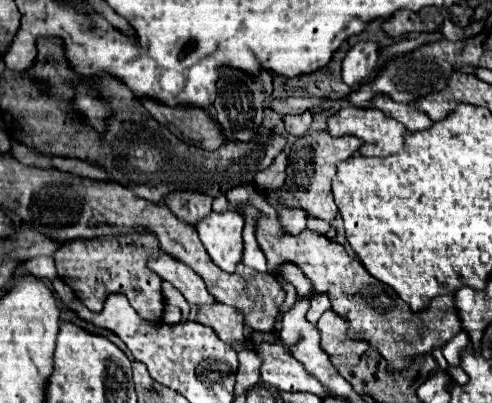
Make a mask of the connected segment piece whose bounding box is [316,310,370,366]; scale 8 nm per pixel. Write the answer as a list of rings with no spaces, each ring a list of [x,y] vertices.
[[[326,310],[316,324],[320,332],[320,348],[330,356],[334,366],[340,364],[358,364],[362,354],[370,348],[364,340],[350,340],[346,336],[346,320],[340,318],[334,310]]]

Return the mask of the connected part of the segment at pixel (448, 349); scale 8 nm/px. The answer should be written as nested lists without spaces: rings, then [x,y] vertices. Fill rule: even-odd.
[[[460,332],[458,336],[454,336],[444,348],[442,348],[442,354],[446,358],[446,362],[450,366],[460,366],[460,360],[462,360],[462,352],[468,348],[468,334],[466,332]]]

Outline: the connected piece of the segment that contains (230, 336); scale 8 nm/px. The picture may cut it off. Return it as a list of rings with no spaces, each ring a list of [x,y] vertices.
[[[212,304],[212,306],[198,306],[198,320],[210,326],[220,340],[226,344],[236,344],[244,340],[244,320],[242,312],[230,308],[226,304]]]

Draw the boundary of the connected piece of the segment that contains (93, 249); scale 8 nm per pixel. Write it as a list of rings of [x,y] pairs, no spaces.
[[[150,232],[132,234],[126,238],[114,240],[74,240],[64,242],[56,254],[56,270],[58,276],[72,288],[72,292],[80,298],[80,302],[92,310],[100,312],[108,294],[124,294],[138,316],[142,316],[150,324],[160,324],[164,314],[164,296],[162,296],[162,280],[154,276],[148,268],[148,258],[158,256],[160,244],[158,238]]]

